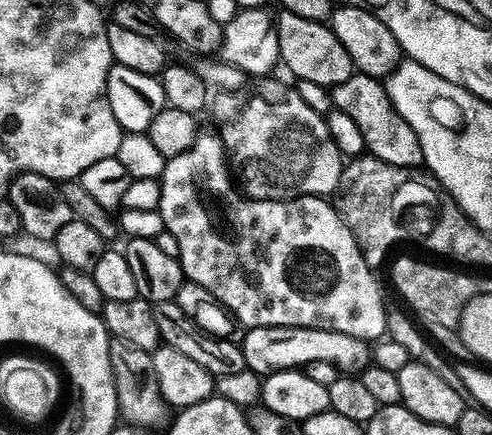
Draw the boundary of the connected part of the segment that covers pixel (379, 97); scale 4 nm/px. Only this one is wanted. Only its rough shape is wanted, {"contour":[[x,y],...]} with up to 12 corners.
{"contour":[[383,80],[331,86],[371,156],[407,169],[424,156]]}

